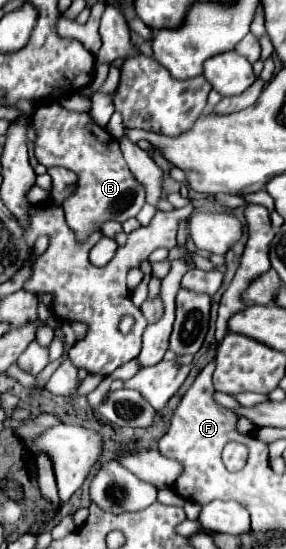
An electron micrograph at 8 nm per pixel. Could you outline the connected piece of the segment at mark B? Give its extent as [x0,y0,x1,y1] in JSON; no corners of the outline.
[33,101,145,239]

